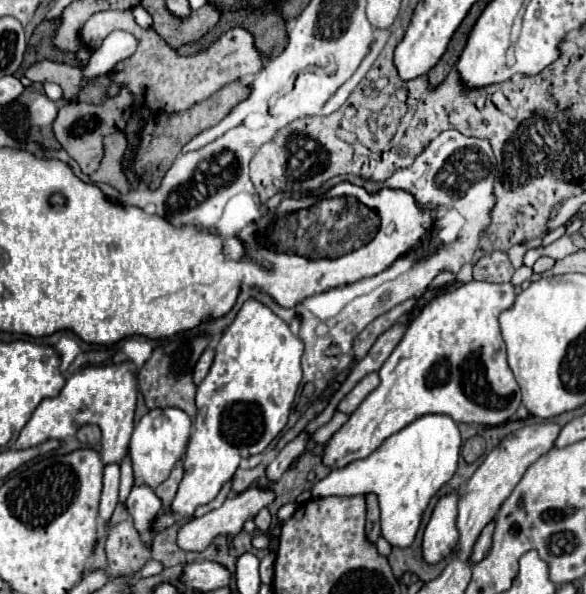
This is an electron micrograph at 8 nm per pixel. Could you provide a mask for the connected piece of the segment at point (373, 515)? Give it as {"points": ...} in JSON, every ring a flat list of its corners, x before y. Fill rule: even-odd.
{"points":[[367,493,365,499,367,499,367,537,375,543,377,537,381,535,381,529,379,529,379,505,377,505,375,493]]}

